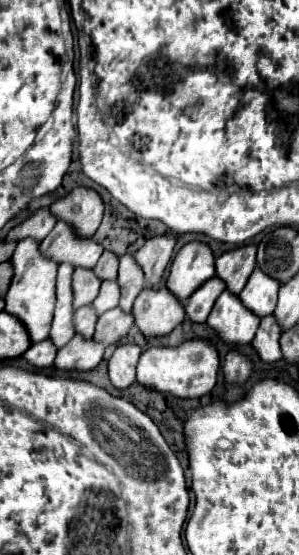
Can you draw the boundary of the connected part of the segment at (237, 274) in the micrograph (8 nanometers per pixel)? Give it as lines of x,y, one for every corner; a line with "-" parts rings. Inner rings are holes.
243,245
243,247
235,247
231,251
225,251
215,261
215,269
217,269
215,273
217,273
217,277
221,277
225,281
229,291
241,293
251,271
255,269
255,253
257,253
255,245

